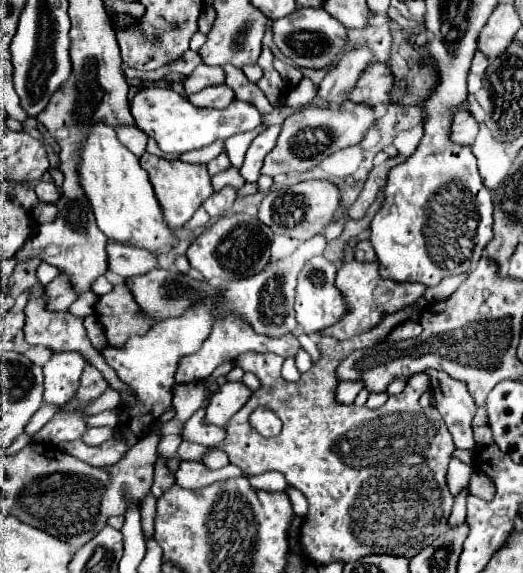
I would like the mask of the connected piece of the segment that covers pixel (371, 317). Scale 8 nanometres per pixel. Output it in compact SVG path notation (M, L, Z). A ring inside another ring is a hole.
M346 261L336 275L336 287L342 289L342 293L346 295L346 303L348 303L348 313L340 323L336 323L334 327L328 327L328 331L324 331L324 335L332 335L338 339L346 339L358 333L366 333L370 329L374 329L386 315L392 315L404 307L414 305L426 291L424 285L420 283L398 283L398 281L390 281L390 279L382 279L380 271L378 271L380 263L362 263L362 261Z

